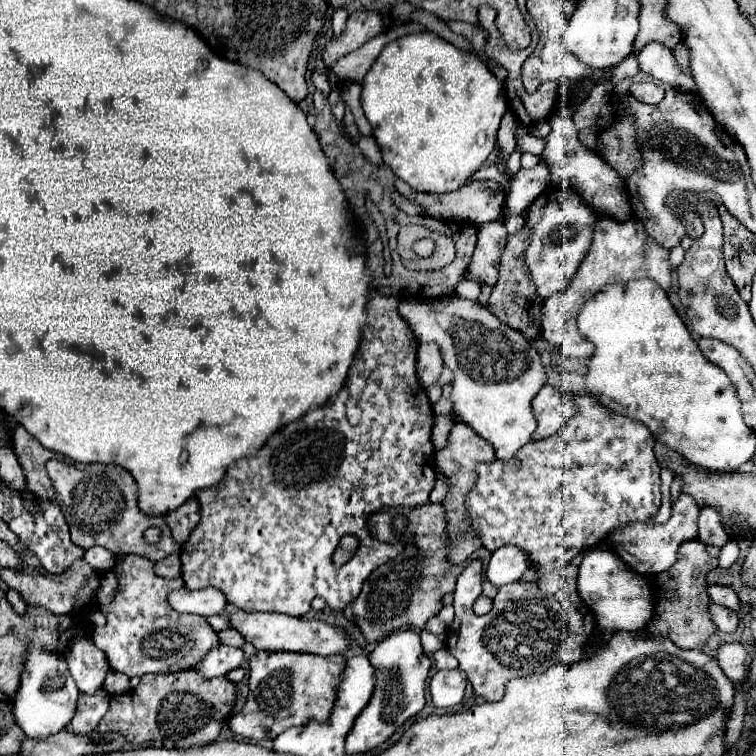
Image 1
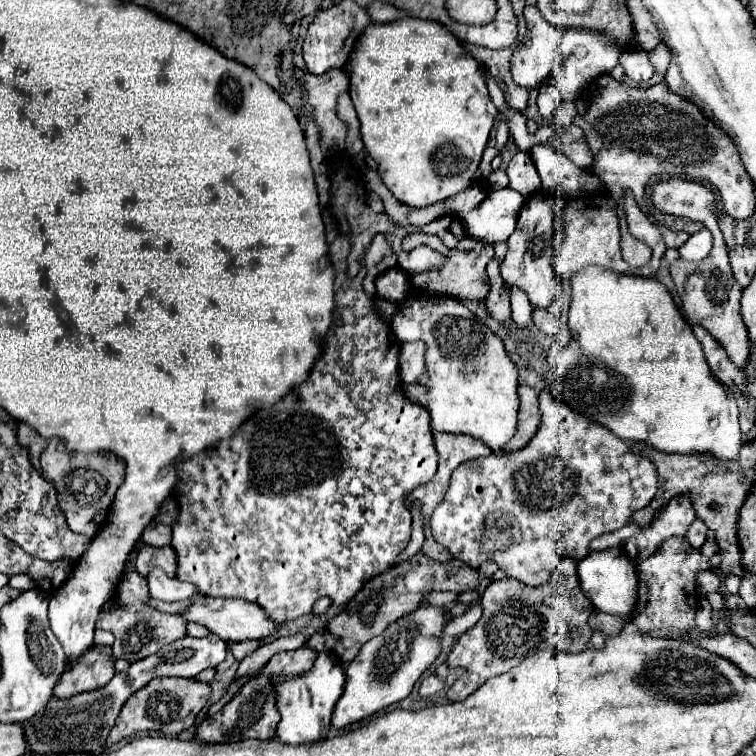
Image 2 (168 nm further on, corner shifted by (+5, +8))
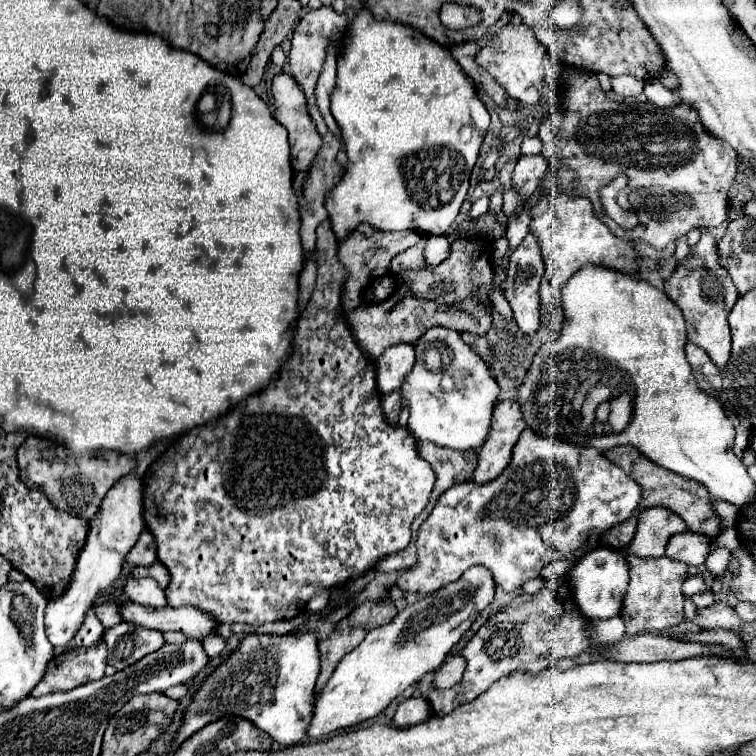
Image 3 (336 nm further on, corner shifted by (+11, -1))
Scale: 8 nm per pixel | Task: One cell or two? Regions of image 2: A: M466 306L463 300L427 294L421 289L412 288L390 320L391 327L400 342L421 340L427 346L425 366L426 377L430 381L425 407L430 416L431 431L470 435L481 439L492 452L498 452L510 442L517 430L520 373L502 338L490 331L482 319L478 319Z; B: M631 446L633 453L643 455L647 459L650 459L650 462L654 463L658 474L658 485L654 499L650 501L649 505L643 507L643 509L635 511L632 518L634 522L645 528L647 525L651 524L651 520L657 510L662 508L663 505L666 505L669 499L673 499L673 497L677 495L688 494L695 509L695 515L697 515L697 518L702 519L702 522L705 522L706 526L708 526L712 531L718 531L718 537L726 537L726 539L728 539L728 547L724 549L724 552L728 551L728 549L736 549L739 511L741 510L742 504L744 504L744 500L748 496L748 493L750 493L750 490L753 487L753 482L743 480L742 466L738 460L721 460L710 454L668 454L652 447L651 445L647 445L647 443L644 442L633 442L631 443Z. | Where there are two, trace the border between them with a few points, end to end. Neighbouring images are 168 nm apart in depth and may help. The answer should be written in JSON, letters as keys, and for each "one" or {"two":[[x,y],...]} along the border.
{"A":"one","B":"one"}

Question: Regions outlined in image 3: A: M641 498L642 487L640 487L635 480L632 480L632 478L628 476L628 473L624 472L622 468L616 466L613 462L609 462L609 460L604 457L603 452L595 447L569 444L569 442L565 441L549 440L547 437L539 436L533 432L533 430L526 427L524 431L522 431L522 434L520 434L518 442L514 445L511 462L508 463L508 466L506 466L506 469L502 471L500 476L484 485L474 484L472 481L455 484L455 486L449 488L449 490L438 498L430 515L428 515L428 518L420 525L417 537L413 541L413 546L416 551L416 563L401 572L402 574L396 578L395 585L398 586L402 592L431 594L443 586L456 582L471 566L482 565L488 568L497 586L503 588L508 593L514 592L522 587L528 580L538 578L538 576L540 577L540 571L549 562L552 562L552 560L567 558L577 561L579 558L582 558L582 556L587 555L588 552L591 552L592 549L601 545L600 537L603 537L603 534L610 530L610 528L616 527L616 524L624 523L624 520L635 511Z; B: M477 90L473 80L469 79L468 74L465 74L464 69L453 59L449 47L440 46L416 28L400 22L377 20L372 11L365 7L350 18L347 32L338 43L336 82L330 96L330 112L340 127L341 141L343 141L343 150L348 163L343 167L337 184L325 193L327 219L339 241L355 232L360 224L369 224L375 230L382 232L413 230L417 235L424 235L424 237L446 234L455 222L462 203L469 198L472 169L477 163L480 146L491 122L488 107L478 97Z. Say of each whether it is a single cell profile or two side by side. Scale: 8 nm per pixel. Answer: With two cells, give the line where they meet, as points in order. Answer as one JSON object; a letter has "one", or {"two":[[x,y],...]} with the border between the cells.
{"A":"one","B":"one"}

